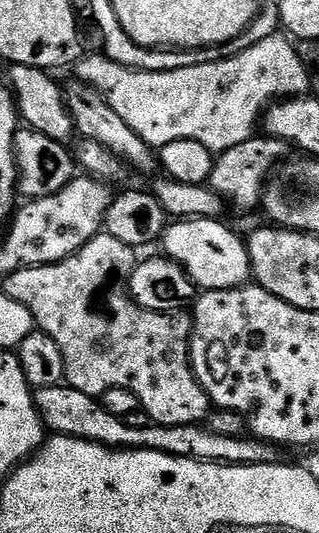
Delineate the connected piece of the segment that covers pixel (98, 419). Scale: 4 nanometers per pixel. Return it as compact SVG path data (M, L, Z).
M65 382L60 385L52 385L48 389L35 390L34 404L47 432L55 435L71 435L111 449L168 453L172 457L195 459L201 463L222 463L225 467L251 467L252 465L277 463L280 459L279 448L273 443L242 435L220 437L220 433L212 433L209 426L197 423L160 425L150 421L144 427L130 427L126 424L125 419L108 413L108 409L104 409L102 402L95 396L80 393L80 389L71 387Z

